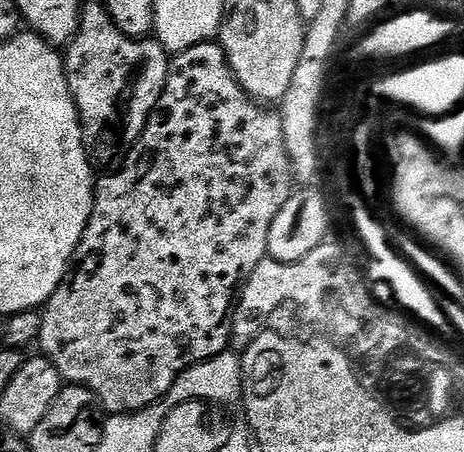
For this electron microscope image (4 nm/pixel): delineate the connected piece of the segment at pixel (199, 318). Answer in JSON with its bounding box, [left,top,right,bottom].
[37,42,293,416]

